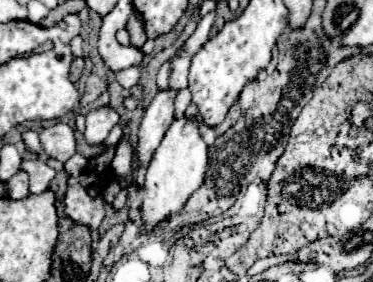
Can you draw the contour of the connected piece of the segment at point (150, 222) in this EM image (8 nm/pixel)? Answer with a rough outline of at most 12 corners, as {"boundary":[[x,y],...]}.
{"boundary":[[197,122],[169,126],[147,168],[147,232],[183,210],[203,184]]}

